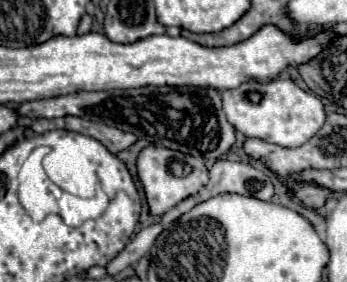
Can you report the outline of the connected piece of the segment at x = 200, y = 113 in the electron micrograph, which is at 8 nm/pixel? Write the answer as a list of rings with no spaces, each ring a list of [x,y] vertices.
[[[140,87],[140,89],[112,89],[112,91],[78,91],[64,97],[26,101],[16,107],[20,117],[82,117],[88,121],[98,121],[122,131],[138,135],[138,139],[150,145],[164,145],[188,155],[202,157],[206,161],[220,159],[236,141],[234,127],[226,121],[222,111],[220,93],[202,87],[182,87],[182,89],[162,89],[162,87]]]

